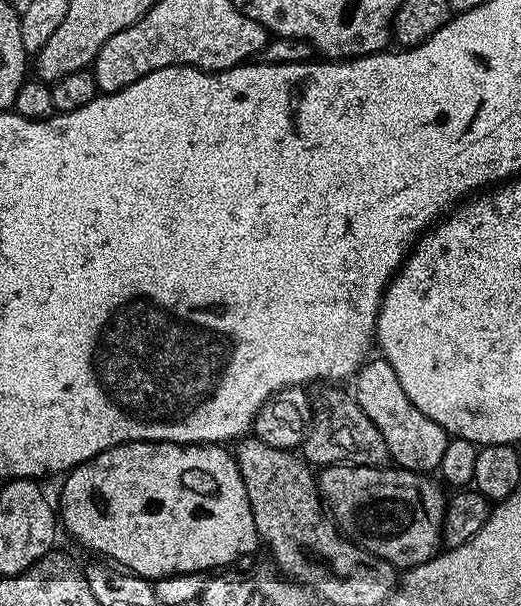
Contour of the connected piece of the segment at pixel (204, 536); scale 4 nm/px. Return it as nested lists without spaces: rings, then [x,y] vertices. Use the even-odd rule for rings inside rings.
[[[123,442],[83,462],[63,479],[60,506],[58,502],[59,521],[74,541],[96,553],[93,555],[103,556],[140,578],[171,579],[179,574],[231,567],[228,565],[243,554],[255,552],[258,535],[236,459],[224,450],[227,449],[220,444],[180,446],[177,442]]]

